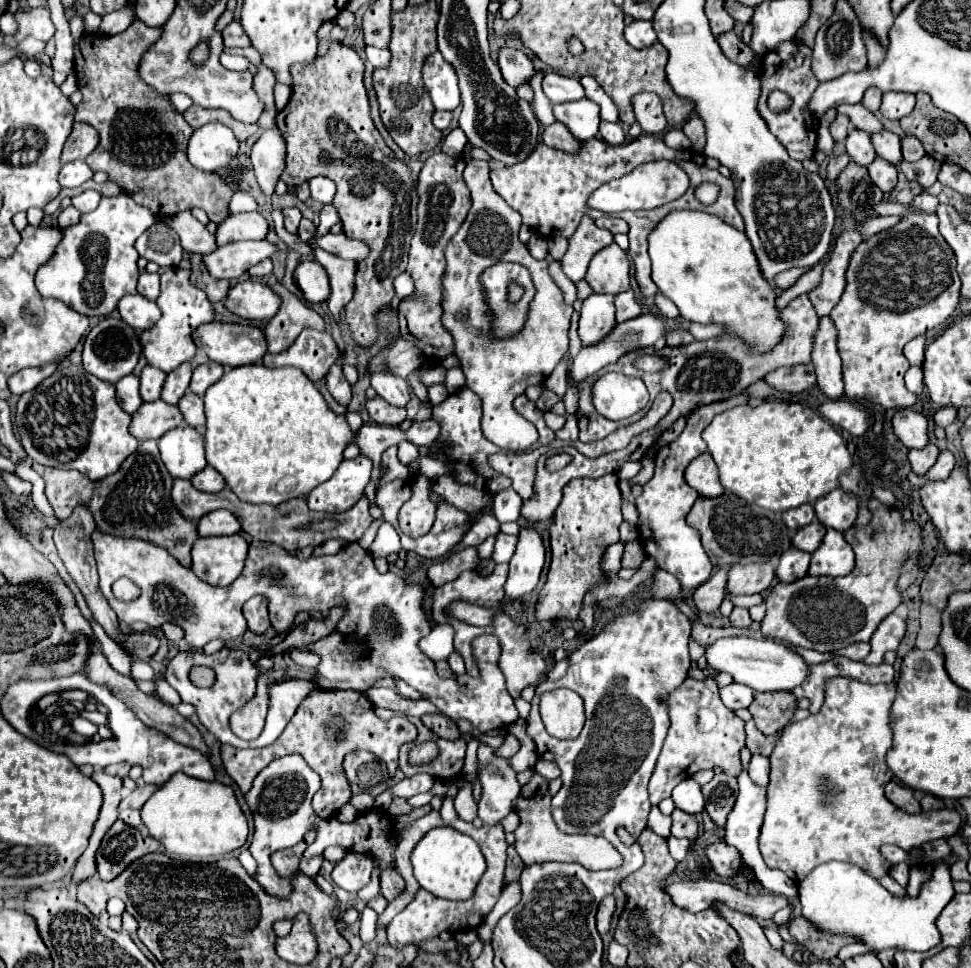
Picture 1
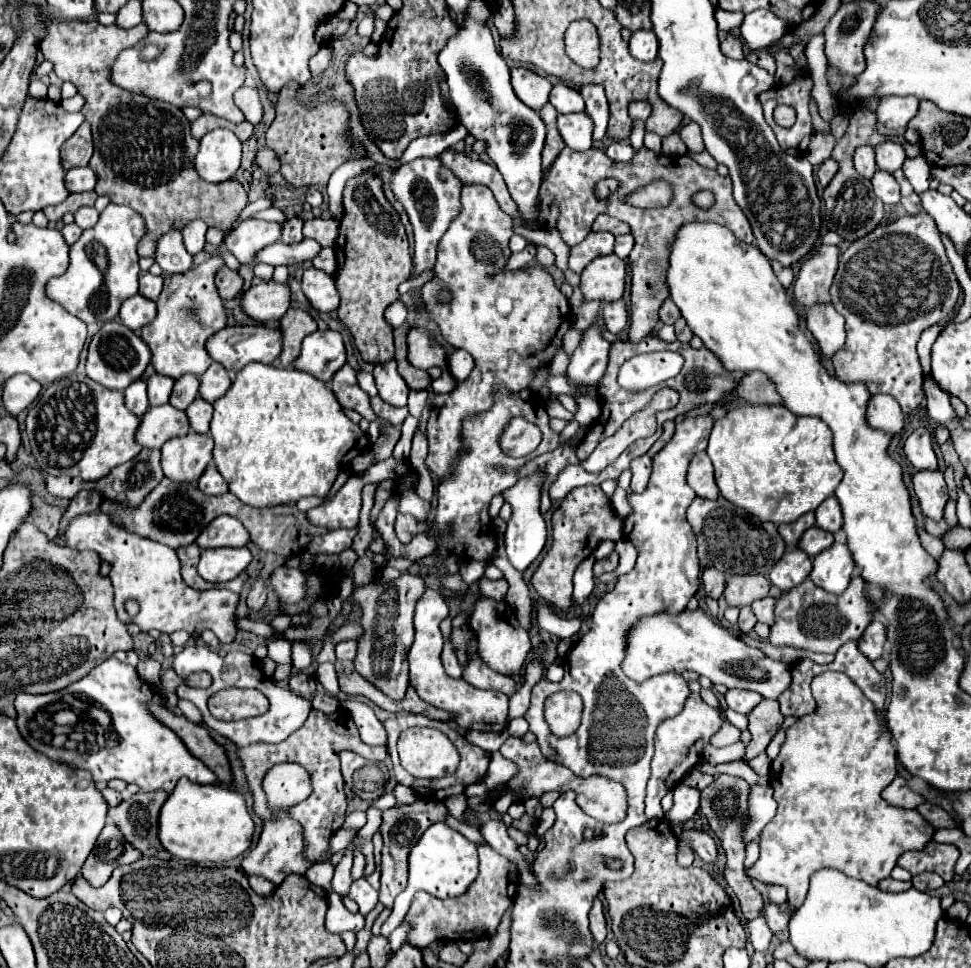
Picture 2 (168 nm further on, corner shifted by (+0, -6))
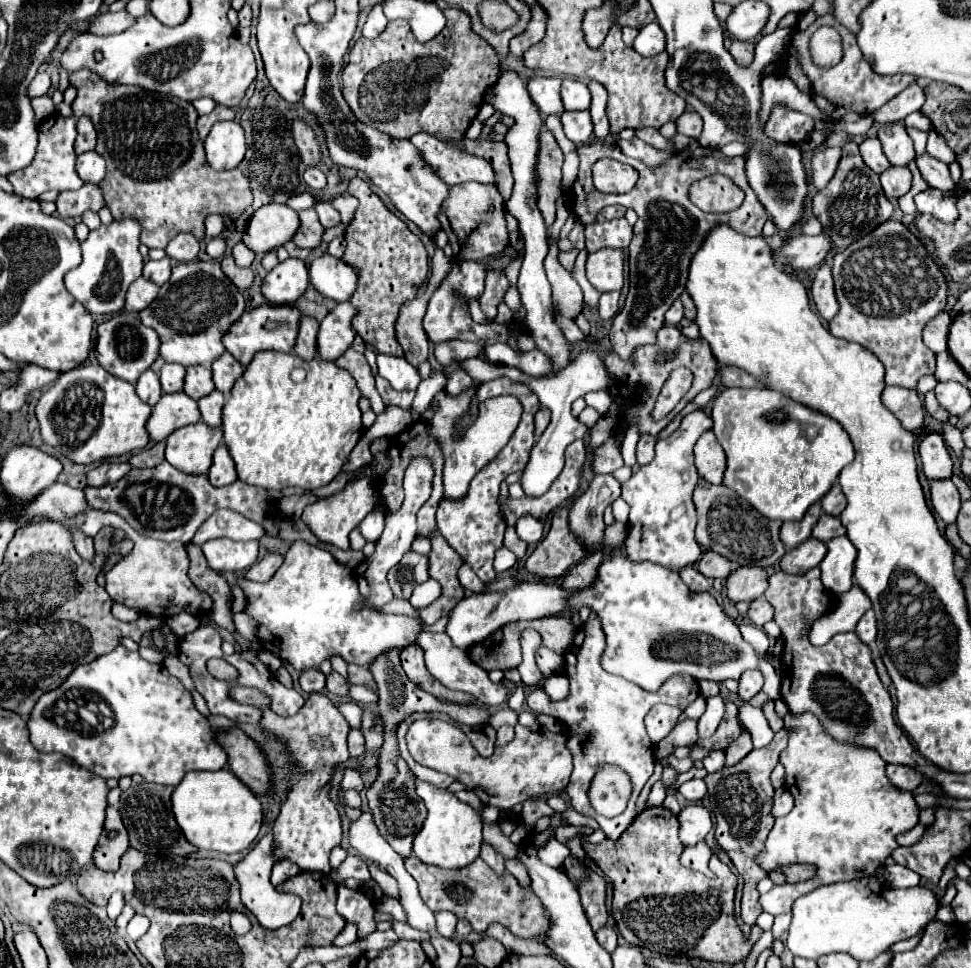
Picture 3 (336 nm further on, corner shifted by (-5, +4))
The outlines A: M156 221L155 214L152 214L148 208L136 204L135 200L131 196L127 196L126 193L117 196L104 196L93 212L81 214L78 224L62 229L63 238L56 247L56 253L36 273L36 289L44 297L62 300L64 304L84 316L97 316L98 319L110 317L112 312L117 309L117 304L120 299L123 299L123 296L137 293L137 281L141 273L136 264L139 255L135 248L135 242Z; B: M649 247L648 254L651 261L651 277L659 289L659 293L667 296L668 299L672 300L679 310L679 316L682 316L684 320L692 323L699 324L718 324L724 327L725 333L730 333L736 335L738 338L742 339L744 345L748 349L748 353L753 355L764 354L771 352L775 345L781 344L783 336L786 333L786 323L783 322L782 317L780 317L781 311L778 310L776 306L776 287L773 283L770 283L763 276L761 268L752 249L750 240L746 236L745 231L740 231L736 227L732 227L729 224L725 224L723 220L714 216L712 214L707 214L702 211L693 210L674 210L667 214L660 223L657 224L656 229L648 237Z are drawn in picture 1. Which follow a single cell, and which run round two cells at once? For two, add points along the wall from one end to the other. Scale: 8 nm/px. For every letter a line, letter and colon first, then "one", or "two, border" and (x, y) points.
A: one
B: one

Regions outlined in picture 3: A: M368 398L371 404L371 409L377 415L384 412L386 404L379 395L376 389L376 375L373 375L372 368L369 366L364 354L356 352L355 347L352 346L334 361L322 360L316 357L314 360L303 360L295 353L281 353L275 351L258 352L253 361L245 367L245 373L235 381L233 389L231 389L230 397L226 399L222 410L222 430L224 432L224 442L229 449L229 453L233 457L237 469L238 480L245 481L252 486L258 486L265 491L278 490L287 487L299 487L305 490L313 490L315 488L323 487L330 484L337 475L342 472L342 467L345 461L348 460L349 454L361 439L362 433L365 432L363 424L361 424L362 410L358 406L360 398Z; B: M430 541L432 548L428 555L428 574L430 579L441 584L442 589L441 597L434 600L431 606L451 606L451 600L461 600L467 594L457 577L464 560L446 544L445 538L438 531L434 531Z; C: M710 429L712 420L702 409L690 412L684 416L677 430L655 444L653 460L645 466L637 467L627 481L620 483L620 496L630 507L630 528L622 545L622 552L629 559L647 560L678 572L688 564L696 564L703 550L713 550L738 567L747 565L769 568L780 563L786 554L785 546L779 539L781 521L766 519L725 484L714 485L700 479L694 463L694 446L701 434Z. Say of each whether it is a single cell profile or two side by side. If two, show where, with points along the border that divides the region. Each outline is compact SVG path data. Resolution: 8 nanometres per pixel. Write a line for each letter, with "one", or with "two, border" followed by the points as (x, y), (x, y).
A: two, border (334, 361), (336, 365), (343, 367), (354, 378), (359, 393), (362, 396)
B: one
C: two, border (700, 479), (691, 494), (691, 499), (696, 515), (694, 538), (703, 549)

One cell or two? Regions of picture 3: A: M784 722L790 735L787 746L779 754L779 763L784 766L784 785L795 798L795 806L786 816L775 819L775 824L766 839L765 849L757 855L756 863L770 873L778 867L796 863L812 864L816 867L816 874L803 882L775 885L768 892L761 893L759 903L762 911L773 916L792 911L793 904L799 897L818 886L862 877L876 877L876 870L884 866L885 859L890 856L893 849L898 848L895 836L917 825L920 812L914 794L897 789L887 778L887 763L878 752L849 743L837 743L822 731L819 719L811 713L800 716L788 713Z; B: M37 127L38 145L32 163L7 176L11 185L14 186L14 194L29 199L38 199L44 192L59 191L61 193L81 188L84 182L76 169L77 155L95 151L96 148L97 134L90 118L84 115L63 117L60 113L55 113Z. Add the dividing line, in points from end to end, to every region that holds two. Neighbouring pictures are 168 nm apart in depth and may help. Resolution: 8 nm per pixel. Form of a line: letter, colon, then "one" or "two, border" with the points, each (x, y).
A: one
B: two, border (76, 117), (73, 149), (78, 154)

